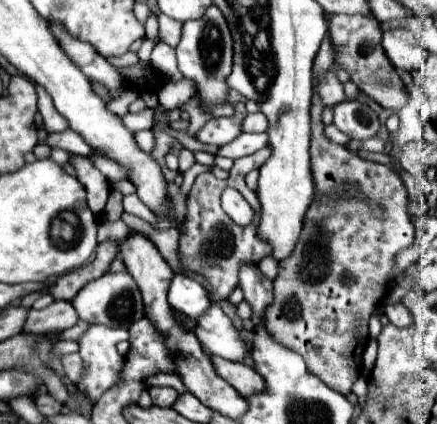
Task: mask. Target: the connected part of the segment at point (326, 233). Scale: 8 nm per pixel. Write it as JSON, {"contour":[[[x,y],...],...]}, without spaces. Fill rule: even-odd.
{"contour":[[[329,35],[323,39],[321,49],[313,61],[313,101],[311,101],[311,173],[315,183],[313,201],[305,213],[303,229],[293,253],[279,263],[279,273],[273,281],[273,303],[265,309],[265,327],[269,335],[301,353],[307,363],[307,369],[315,373],[325,385],[347,395],[351,393],[355,381],[361,373],[361,353],[369,339],[367,325],[375,307],[383,305],[383,299],[395,285],[395,257],[399,251],[407,249],[415,241],[415,227],[409,219],[407,203],[409,193],[403,179],[383,163],[371,163],[361,157],[355,157],[347,147],[337,145],[325,137],[325,125],[321,121],[323,101],[317,93],[321,77],[329,71],[335,71],[335,49]],[[345,185],[357,185],[359,191],[351,199],[341,199],[335,195],[335,189]]]}

